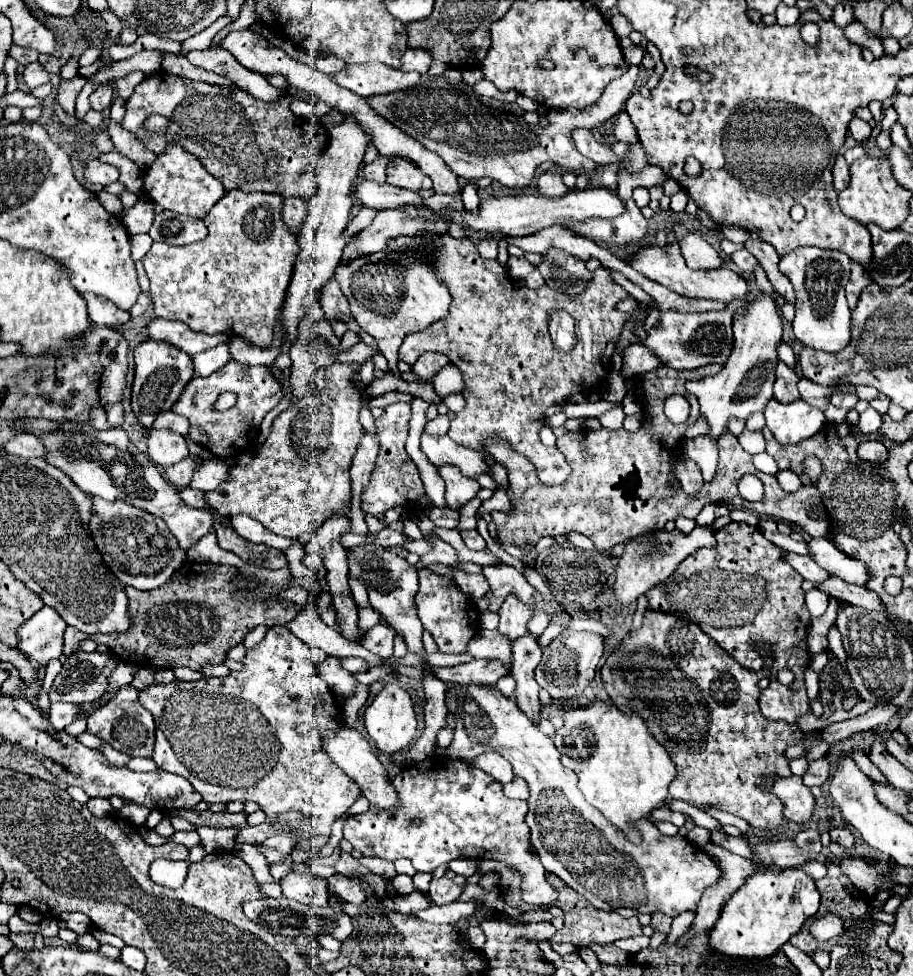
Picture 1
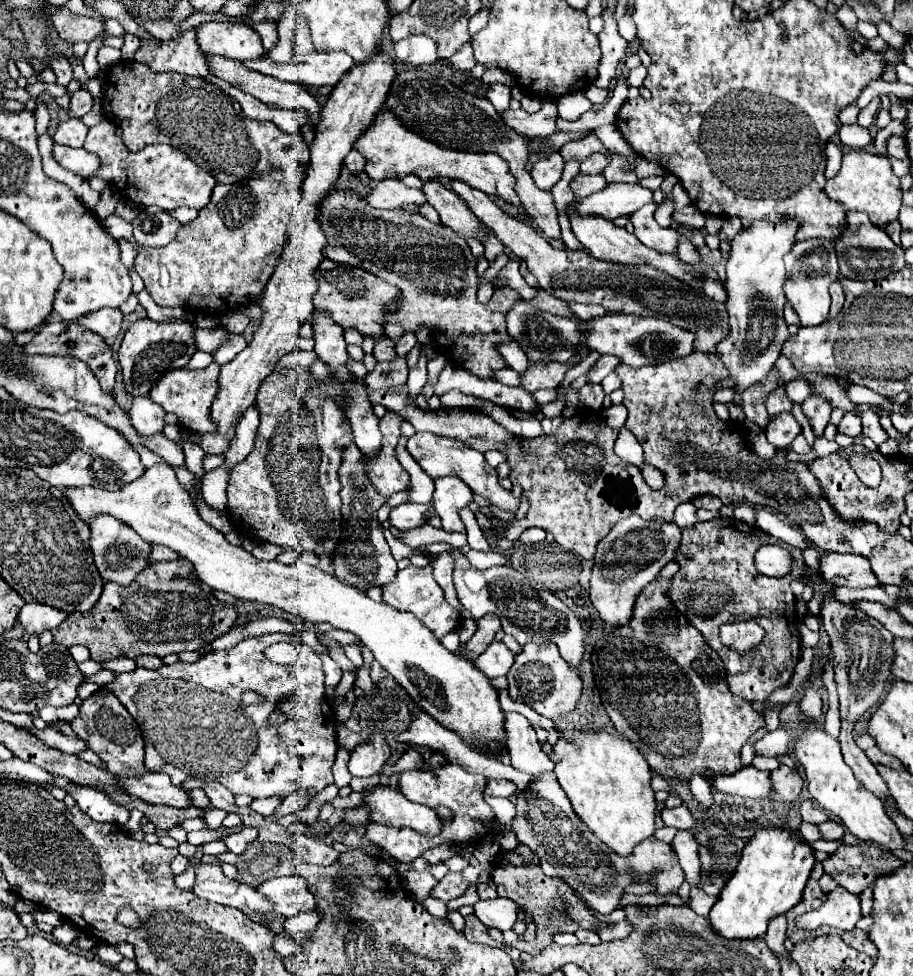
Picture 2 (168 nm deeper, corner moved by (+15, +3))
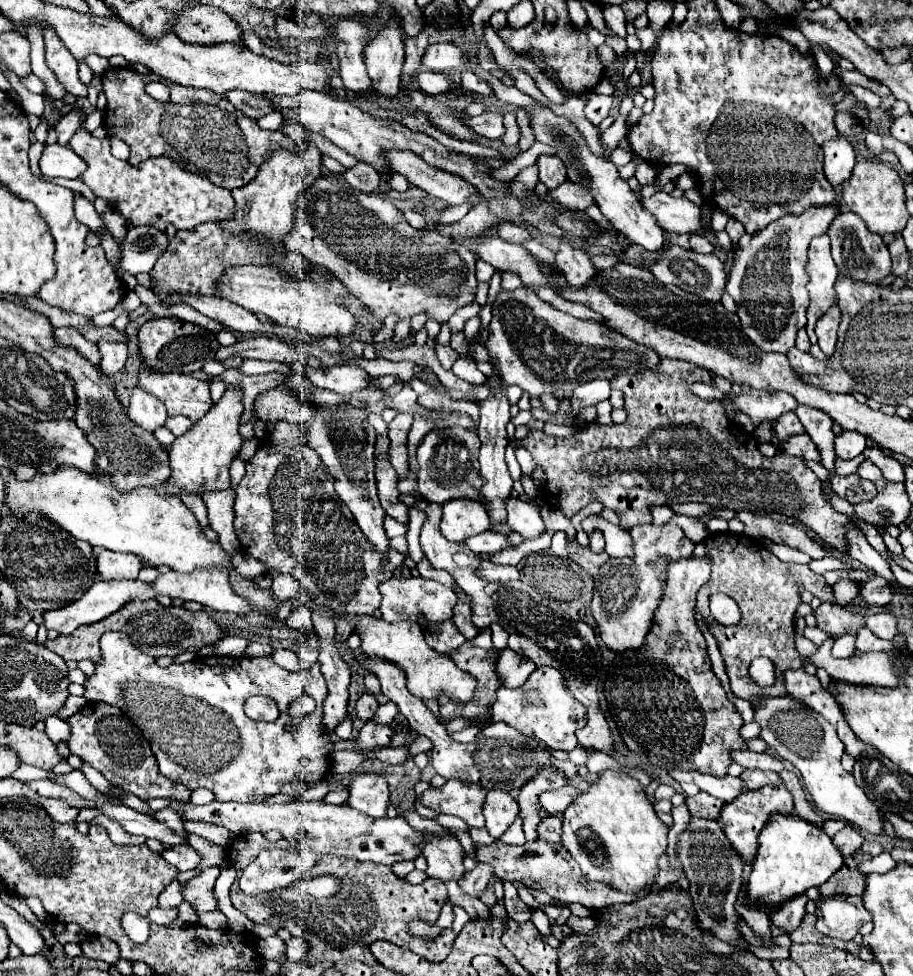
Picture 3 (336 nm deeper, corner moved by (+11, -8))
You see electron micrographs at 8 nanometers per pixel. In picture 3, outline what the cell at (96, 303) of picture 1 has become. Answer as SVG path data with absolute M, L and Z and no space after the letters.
M100 339L98 341L98 349L100 349L100 355L102 355L100 369L104 373L114 375L124 367L124 361L126 361L126 343L124 341Z

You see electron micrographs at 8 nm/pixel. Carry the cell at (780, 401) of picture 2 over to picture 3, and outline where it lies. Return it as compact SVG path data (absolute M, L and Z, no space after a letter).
M784 413L778 421L776 421L776 435L778 439L786 439L792 435L804 433L804 427L800 423L800 419L796 417L796 413Z

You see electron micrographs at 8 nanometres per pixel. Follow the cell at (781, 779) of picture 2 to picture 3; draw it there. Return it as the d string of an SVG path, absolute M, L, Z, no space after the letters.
M766 785L758 791L746 791L746 793L738 795L732 803L722 807L720 825L726 833L726 837L732 841L732 847L736 847L736 851L744 857L746 865L752 865L756 847L758 847L758 835L760 835L762 827L768 823L768 819L772 817L772 813L774 815L794 813L794 799L792 799L792 793L786 789L786 785Z

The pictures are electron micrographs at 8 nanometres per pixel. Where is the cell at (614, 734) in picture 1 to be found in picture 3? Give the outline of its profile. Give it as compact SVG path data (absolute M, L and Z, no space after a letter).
M612 769L600 771L598 781L592 783L588 789L584 789L576 797L576 803L570 803L570 807L564 811L562 829L564 829L562 833L564 847L576 859L586 877L594 881L612 883L616 889L624 893L638 893L644 885L654 883L654 877L658 873L658 857L666 851L668 845L666 841L668 827L658 819L652 803L646 799L646 791L640 785L640 781L624 771L612 771Z

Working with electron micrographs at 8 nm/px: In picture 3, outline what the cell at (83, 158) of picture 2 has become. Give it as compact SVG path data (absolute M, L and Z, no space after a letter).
M46 145L40 157L40 169L48 177L80 179L88 165L66 145Z

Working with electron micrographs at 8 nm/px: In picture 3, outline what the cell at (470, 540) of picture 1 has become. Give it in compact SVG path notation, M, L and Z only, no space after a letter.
M450 499L442 505L442 511L440 531L448 541L464 541L488 531L490 527L488 511L472 499Z

